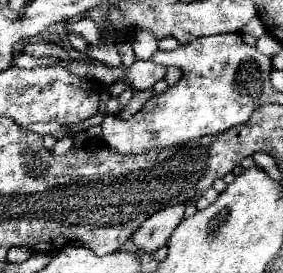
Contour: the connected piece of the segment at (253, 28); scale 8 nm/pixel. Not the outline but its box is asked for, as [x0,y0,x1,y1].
[242,17,266,39]

